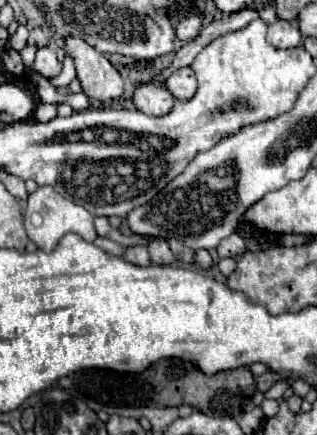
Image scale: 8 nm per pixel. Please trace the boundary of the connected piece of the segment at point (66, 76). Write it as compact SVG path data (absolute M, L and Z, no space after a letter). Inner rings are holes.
M66 55L66 59L64 59L64 63L62 63L62 73L52 79L52 85L54 85L54 87L66 87L74 77L76 77L74 61L72 61L70 55Z

